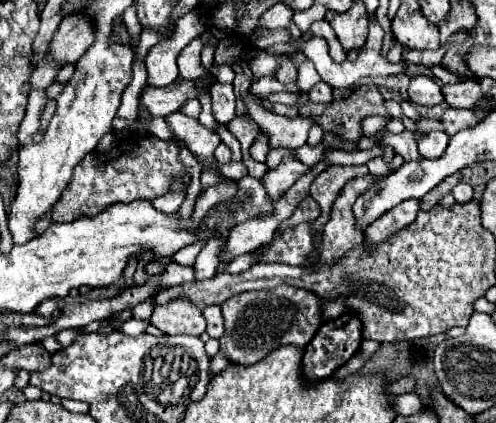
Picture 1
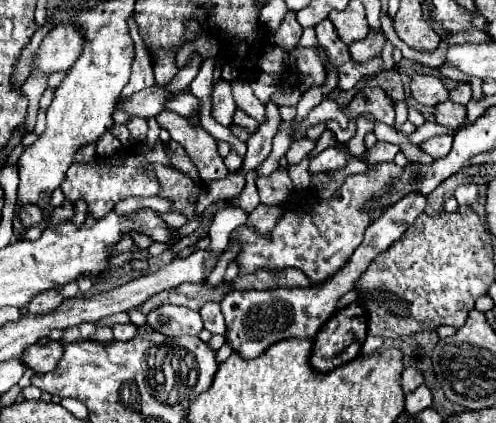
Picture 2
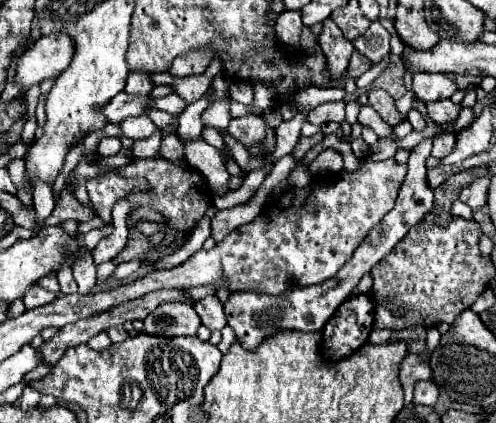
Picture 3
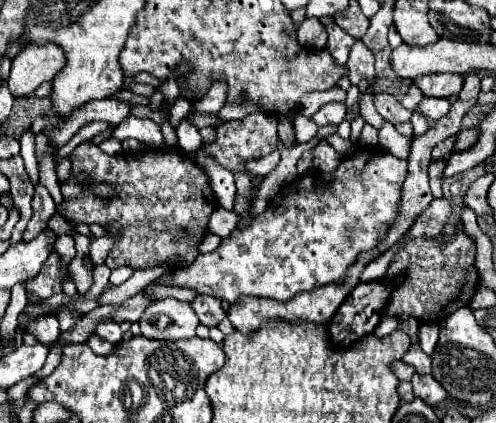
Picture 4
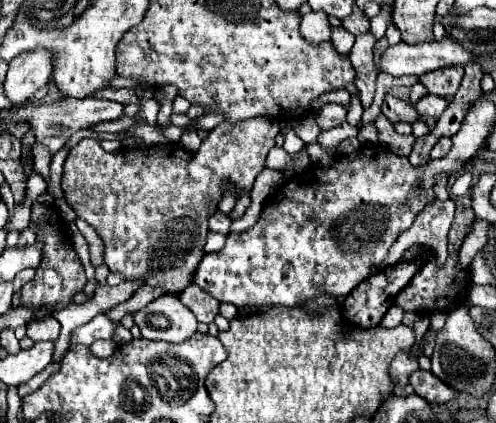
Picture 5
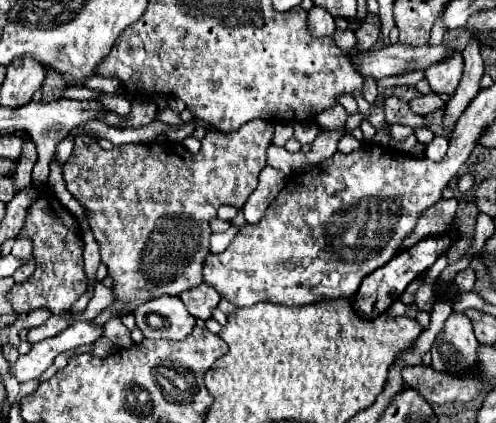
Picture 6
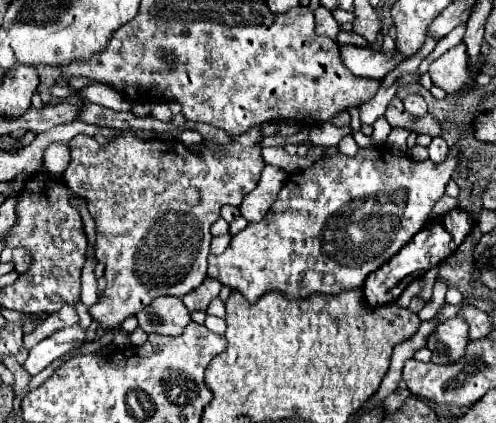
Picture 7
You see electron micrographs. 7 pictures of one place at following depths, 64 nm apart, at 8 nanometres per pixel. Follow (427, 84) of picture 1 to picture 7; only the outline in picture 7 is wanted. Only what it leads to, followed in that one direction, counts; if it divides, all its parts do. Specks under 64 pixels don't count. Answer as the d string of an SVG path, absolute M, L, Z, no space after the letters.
M462 42L450 48L446 54L442 54L438 60L430 64L428 72L432 76L432 82L444 88L448 94L460 90L470 78L474 78L474 72L470 70L466 44Z

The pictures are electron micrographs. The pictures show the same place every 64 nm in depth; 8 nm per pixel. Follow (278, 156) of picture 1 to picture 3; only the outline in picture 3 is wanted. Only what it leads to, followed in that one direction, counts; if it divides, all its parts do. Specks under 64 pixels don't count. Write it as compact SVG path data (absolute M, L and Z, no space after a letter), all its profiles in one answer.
M319 132L318 134L312 137L300 137L298 143L296 144L292 154L296 160L301 161L304 155L314 146L321 143L323 141L324 135Z

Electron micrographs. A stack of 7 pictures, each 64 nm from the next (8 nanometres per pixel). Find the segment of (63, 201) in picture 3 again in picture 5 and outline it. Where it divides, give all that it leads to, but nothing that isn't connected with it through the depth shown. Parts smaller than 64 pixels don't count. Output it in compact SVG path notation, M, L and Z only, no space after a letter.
M262 116L244 120L240 124L222 122L208 132L198 152L186 150L180 142L106 152L96 140L82 138L70 150L64 162L62 190L78 218L86 220L102 238L104 264L110 268L110 272L118 272L130 282L142 282L142 286L164 288L168 294L180 294L184 288L194 284L196 268L206 254L204 244L208 236L208 218L218 210L224 196L224 186L230 184L236 198L240 198L242 192L252 190L256 176L260 170L264 170L266 154L274 146L278 130L280 124L276 120Z

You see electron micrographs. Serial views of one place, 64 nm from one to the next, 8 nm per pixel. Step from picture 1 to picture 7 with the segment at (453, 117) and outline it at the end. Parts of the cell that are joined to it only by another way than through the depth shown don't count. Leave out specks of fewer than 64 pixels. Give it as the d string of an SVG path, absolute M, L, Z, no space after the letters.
M410 94L410 96L406 96L402 102L404 102L404 108L406 108L412 116L424 116L424 114L428 112L426 100L424 100L420 94Z

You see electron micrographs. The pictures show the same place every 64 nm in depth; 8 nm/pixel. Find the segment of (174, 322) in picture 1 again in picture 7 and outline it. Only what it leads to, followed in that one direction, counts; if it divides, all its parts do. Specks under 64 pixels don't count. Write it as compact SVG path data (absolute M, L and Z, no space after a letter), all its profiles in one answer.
M160 296L148 304L148 308L136 314L140 328L146 334L162 334L162 336L178 336L190 322L190 312L182 304L180 298Z

